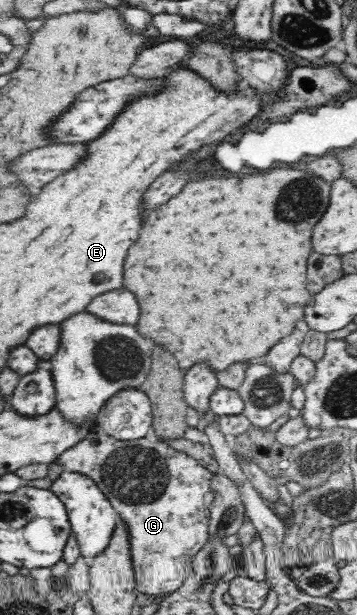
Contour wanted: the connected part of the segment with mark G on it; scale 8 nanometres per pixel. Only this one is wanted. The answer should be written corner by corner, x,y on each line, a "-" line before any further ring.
93,430
58,455
53,462
58,463
65,472
79,473
93,481
117,511
118,518
125,524
129,535
137,594
153,594
158,599
177,591
183,581
192,575
192,558
209,539
209,510
204,505
213,475
196,459
151,437
117,441
103,431

